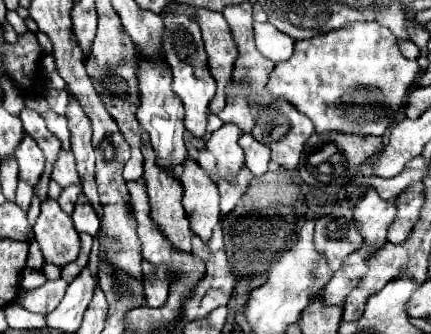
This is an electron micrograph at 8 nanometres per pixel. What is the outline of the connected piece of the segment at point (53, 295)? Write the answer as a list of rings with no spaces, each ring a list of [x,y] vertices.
[[[59,278],[55,282],[45,282],[43,286],[39,286],[35,290],[27,290],[19,304],[31,312],[49,314],[59,306],[63,292],[65,292],[65,280]]]

